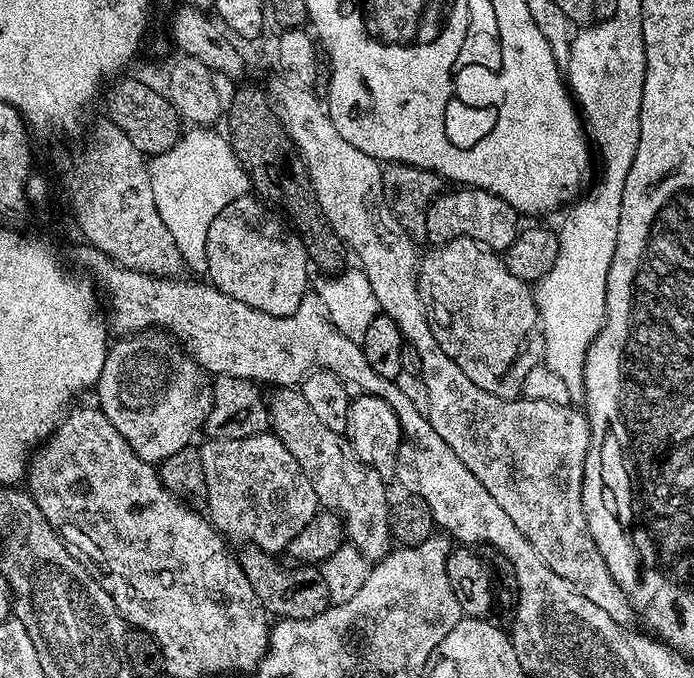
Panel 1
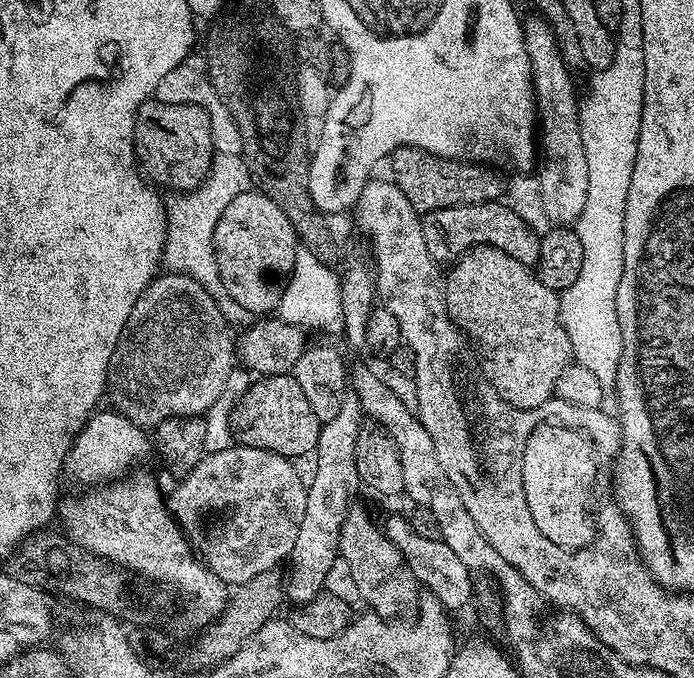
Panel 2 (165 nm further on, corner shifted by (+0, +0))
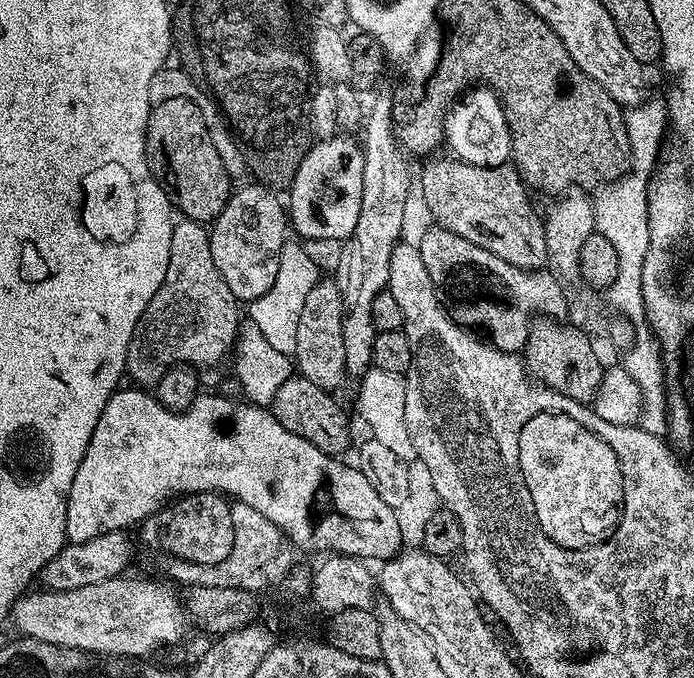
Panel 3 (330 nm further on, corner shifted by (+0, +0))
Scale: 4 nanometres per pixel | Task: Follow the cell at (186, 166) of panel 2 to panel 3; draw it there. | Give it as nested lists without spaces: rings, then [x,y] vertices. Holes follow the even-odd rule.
[[[169,98],[167,102],[151,105],[144,149],[152,176],[168,193],[168,200],[181,217],[196,220],[205,226],[222,214],[234,191],[233,177],[228,175],[218,150],[206,130],[202,110],[186,98]]]

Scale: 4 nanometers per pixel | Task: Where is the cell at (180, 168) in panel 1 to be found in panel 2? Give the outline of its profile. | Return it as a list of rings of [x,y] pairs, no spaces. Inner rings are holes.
[[[222,155],[213,157],[211,170],[207,178],[190,192],[179,193],[166,204],[167,238],[164,243],[165,267],[183,276],[194,278],[207,293],[218,302],[218,310],[230,326],[248,327],[254,320],[254,314],[239,306],[225,290],[218,272],[217,256],[213,250],[213,232],[217,228],[222,211],[239,194],[251,189],[251,176],[241,155]]]

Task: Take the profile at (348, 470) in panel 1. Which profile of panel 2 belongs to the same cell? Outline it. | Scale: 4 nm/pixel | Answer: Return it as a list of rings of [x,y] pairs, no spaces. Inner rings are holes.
[[[349,507],[340,531],[339,559],[349,564],[358,582],[358,597],[368,603],[367,607],[378,616],[396,618],[399,612],[408,608],[408,603],[418,596],[418,585],[414,574],[404,563],[402,554],[390,542],[379,523],[372,521],[372,516],[364,508]]]

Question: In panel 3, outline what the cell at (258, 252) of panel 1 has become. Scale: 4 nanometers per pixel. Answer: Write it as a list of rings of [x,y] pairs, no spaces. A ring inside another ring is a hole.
[[[259,182],[251,183],[245,188],[237,187],[233,191],[222,214],[218,214],[218,218],[212,221],[208,234],[214,266],[218,266],[218,274],[222,274],[226,286],[230,286],[230,294],[234,294],[240,302],[251,302],[262,298],[262,294],[266,294],[266,290],[274,286],[274,278],[278,278],[278,262],[282,254],[282,246],[287,237],[284,235],[289,235],[290,232],[290,220],[281,197]]]

